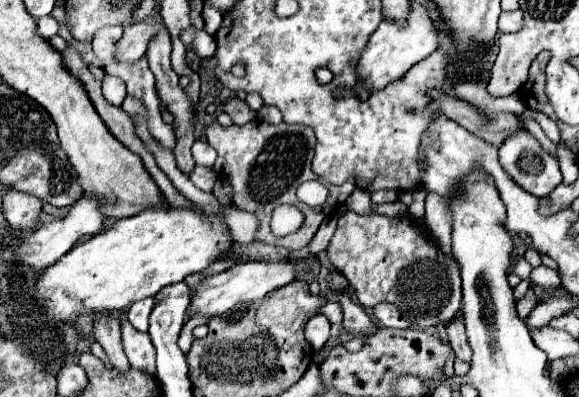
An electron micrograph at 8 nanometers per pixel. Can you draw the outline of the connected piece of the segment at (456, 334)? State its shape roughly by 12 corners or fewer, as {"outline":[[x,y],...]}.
{"outline":[[462,320],[448,322],[456,358],[470,362],[470,346]]}

